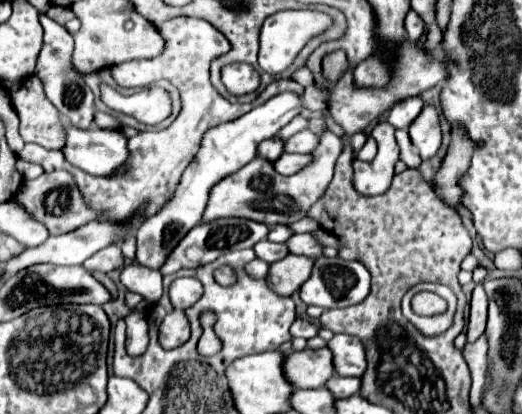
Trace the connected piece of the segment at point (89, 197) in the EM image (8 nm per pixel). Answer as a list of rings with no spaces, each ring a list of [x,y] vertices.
[[[175,18],[175,20],[169,20],[163,26],[159,26],[159,30],[167,40],[165,52],[161,56],[157,56],[153,60],[131,60],[125,64],[117,64],[111,68],[111,70],[115,70],[111,74],[117,80],[117,84],[125,86],[125,88],[141,88],[141,86],[149,86],[151,82],[165,78],[179,88],[183,108],[181,108],[181,114],[177,116],[177,120],[167,130],[161,130],[157,134],[141,132],[141,134],[129,138],[131,158],[127,162],[127,168],[119,176],[117,174],[111,178],[91,176],[79,168],[67,166],[65,158],[59,156],[57,150],[45,150],[37,144],[25,144],[25,148],[19,152],[21,160],[35,162],[35,164],[43,166],[45,172],[69,170],[75,176],[75,182],[79,184],[79,190],[81,190],[85,202],[91,208],[95,208],[95,210],[101,208],[105,212],[99,220],[123,222],[123,220],[131,218],[133,212],[147,202],[149,204],[145,208],[145,218],[153,216],[159,210],[159,206],[163,206],[171,198],[177,182],[181,180],[183,170],[189,166],[189,162],[199,152],[203,134],[209,128],[247,114],[249,110],[265,103],[279,92],[285,92],[285,90],[297,92],[297,94],[303,92],[303,86],[297,84],[295,80],[281,78],[281,80],[273,80],[253,102],[231,103],[213,88],[213,84],[209,80],[209,64],[213,58],[217,58],[219,54],[225,54],[229,50],[229,40],[221,32],[217,32],[209,22],[197,20],[197,18]]]

